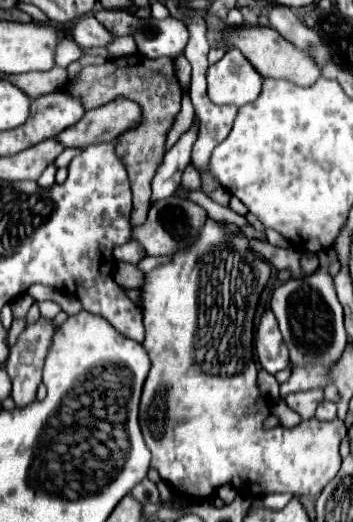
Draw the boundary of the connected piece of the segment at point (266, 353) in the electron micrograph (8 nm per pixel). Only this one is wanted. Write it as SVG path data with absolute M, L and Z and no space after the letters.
M270 309L264 311L256 329L256 355L260 365L272 375L288 367L288 349L282 341L276 317Z

